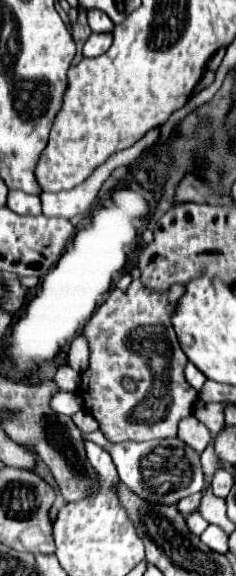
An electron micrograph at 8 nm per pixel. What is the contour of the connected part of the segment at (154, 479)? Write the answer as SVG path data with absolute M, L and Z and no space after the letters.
M92 431L82 435L84 441L94 441L104 447L118 469L120 483L124 483L132 493L138 493L144 501L156 505L176 505L182 497L194 495L202 489L202 469L200 469L200 455L182 443L178 437L174 439L156 439L144 443L118 443L112 445L100 431Z

